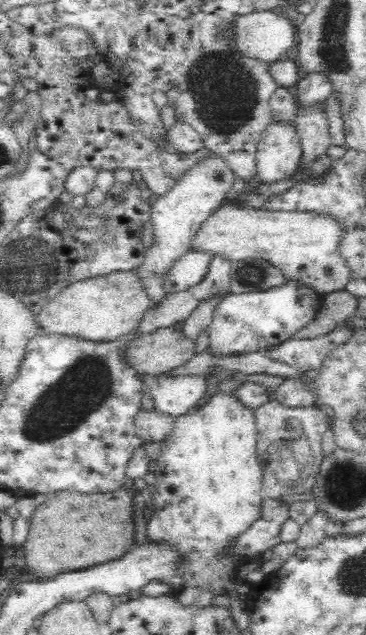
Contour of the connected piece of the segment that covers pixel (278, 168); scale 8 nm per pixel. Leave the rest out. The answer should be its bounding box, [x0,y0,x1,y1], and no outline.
[255,121,301,184]

